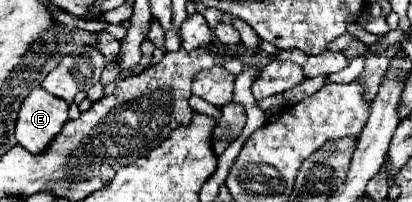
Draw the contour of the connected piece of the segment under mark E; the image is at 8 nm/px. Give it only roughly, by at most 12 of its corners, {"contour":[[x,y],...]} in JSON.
{"contour":[[38,86],[18,112],[16,140],[44,154],[68,104]]}

